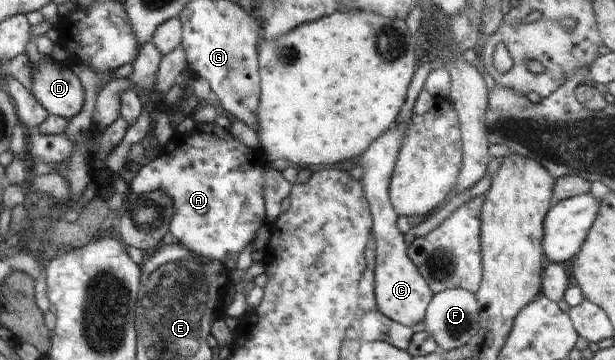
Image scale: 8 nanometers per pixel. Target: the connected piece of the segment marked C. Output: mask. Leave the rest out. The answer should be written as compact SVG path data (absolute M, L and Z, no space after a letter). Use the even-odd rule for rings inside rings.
M400 122L396 128L393 126L387 130L382 136L376 138L362 156L358 157L358 165L360 168L364 166L364 176L360 179L363 184L365 194L370 202L371 214L374 216L374 231L376 238L376 267L375 267L375 298L378 310L394 322L403 324L408 328L418 324L418 322L425 320L427 316L427 309L435 294L430 290L427 280L422 278L418 267L411 261L411 257L407 254L407 249L410 244L406 242L406 235L398 230L397 221L399 212L396 211L395 206L391 200L391 178L394 176L395 164L399 158L399 150L403 146L403 136L408 128L409 122Z

